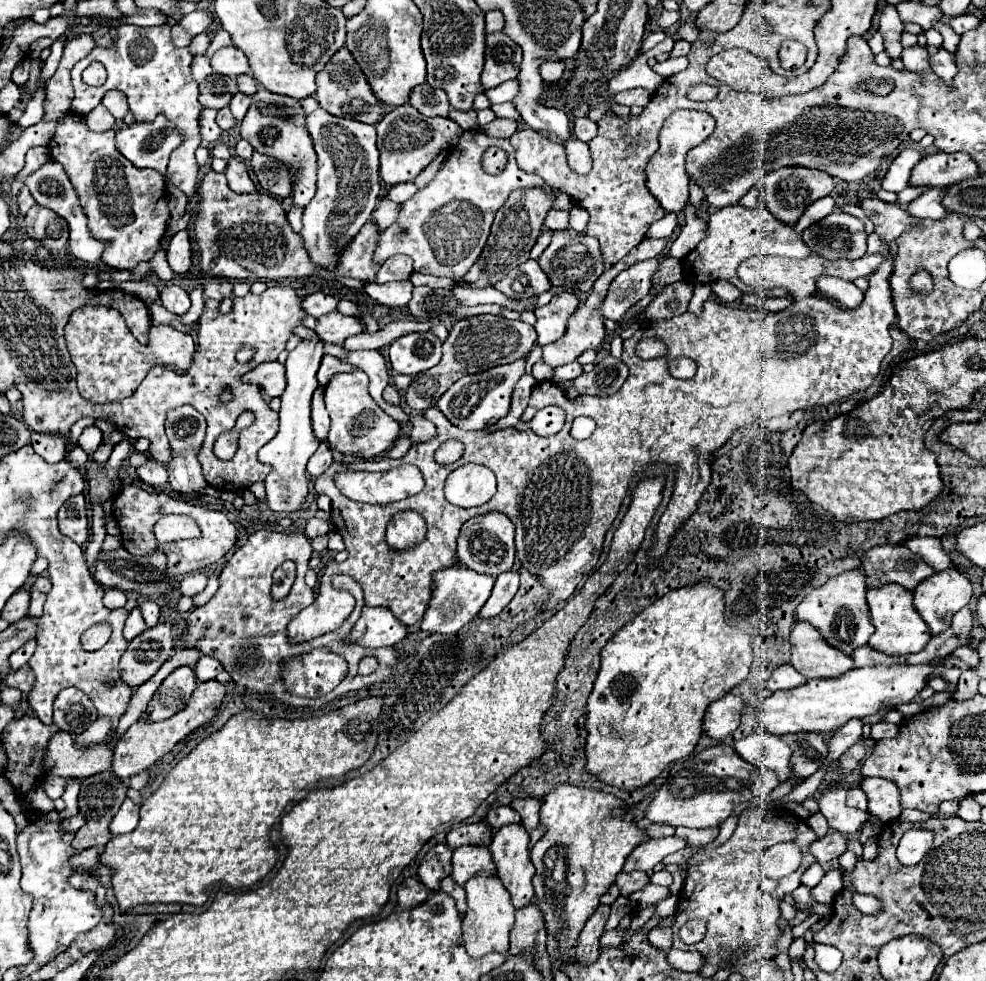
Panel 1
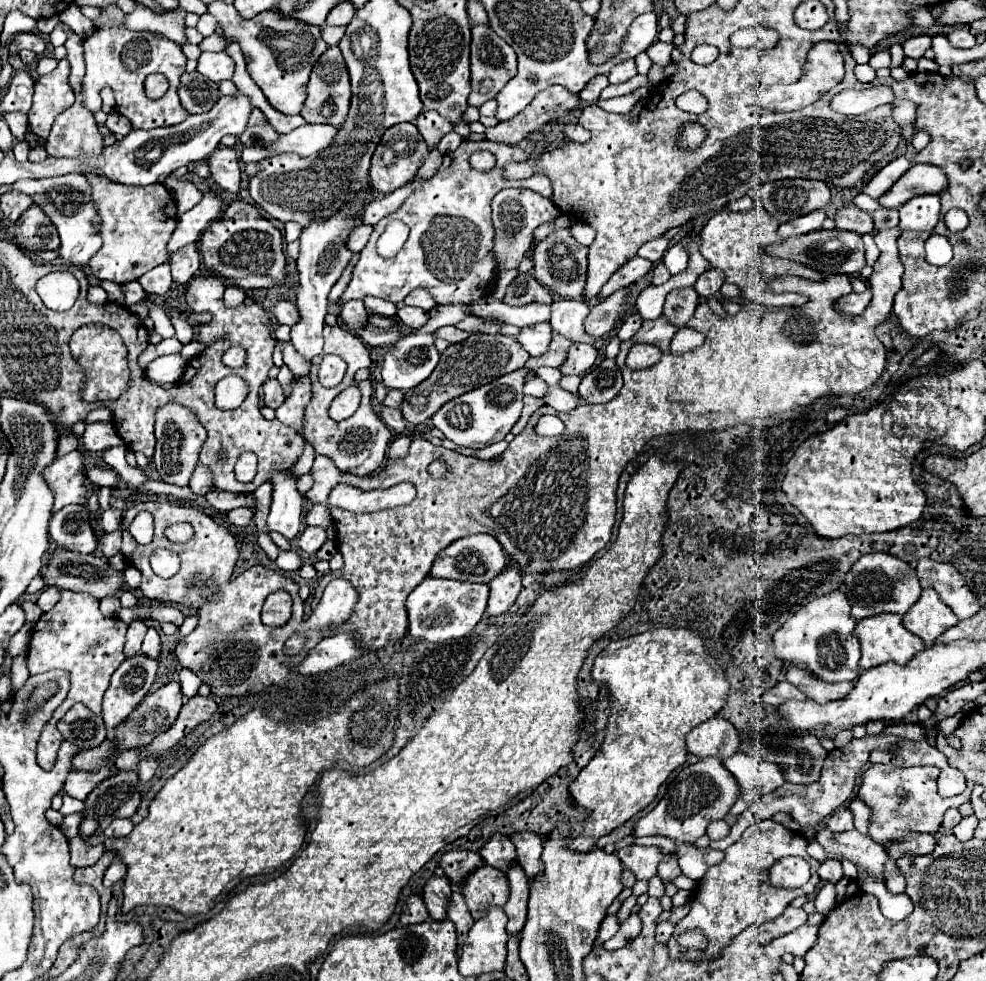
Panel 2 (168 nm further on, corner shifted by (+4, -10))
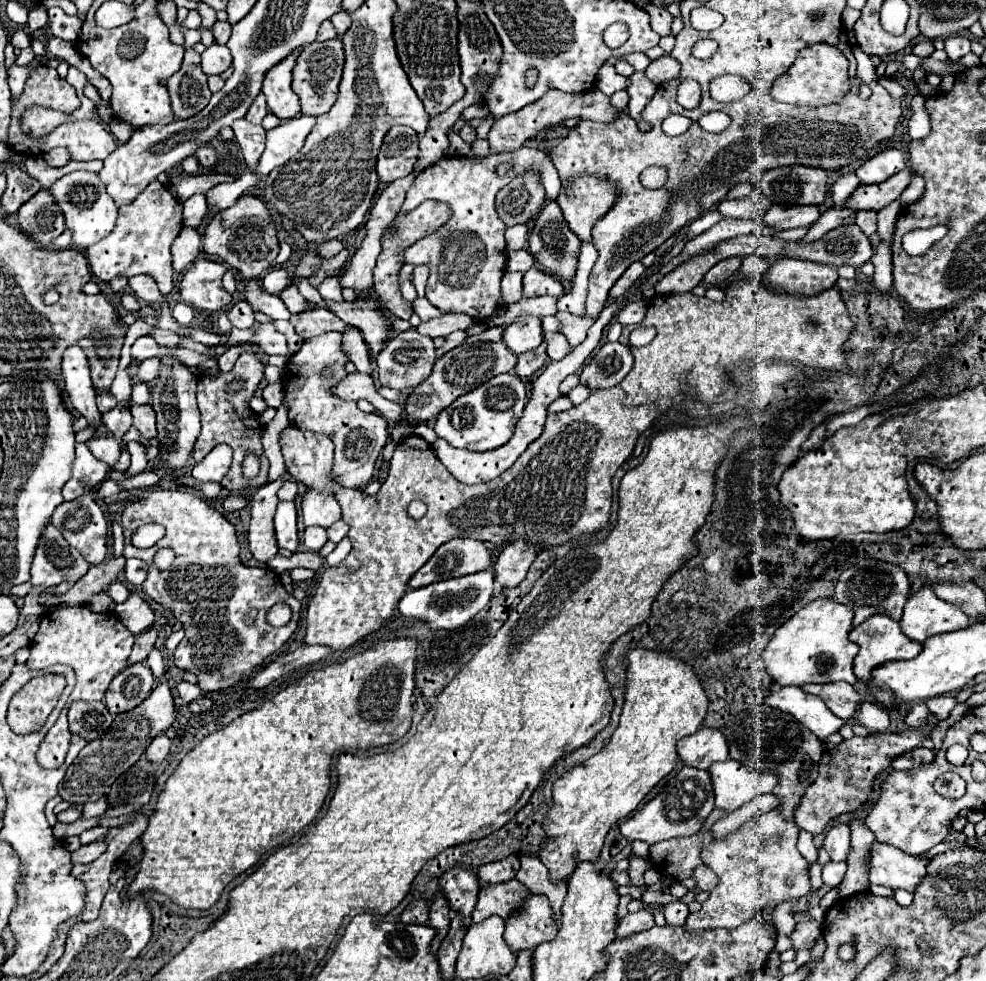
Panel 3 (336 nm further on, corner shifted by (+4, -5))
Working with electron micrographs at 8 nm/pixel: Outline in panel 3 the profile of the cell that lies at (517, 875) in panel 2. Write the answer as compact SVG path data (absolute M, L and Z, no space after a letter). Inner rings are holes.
M530 895L528 903L522 905L522 909L506 921L504 941L508 943L512 953L518 953L552 941L556 935L558 927L552 919L550 903L546 901L546 897Z

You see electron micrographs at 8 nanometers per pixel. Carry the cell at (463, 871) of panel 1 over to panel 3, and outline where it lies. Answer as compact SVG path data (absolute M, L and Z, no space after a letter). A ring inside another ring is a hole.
M516 879L504 885L494 885L490 889L480 889L472 921L480 923L492 915L508 919L514 911L518 911L524 905L526 897L530 897L530 891Z

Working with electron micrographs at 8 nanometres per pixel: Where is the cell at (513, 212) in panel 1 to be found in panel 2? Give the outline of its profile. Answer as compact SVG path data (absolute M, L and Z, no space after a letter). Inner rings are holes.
M502 190L494 196L492 200L492 222L494 222L494 262L496 262L496 274L500 272L508 272L508 270L516 270L520 260L526 256L526 252L532 246L534 240L534 230L548 222L554 220L560 212L556 210L554 202L550 198L544 198L536 192L530 190Z

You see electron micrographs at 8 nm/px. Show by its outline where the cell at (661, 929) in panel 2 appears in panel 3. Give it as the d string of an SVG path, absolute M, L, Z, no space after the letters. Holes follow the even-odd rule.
M672 901L672 903L664 905L664 917L666 917L668 925L682 925L682 923L686 923L688 913L690 911L688 911L688 907L682 901Z

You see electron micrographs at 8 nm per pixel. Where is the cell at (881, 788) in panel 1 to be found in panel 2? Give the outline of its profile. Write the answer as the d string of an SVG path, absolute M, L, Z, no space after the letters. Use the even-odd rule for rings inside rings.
M852 798L848 808L854 812L854 826L866 834L868 832L868 826L870 826L870 816L872 816L872 808L862 800L862 798Z

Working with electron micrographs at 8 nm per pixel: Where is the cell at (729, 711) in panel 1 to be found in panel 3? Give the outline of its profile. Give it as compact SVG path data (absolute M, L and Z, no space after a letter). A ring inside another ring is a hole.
M700 727L694 735L680 739L676 751L684 765L696 769L708 769L712 763L728 759L724 735L718 729L708 727Z

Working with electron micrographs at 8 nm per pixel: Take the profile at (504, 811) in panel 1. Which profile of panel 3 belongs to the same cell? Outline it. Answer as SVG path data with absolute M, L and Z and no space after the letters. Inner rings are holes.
M506 857L502 861L494 861L490 865L482 865L482 869L478 869L478 883L482 887L490 887L496 883L504 883L516 877L520 869L520 859L518 857Z

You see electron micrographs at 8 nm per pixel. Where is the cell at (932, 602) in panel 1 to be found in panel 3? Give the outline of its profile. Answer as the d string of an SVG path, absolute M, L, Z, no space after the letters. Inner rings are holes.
M920 587L904 605L904 615L900 619L902 631L918 643L924 643L936 633L948 633L966 629L970 617L956 605L950 605L934 595L930 587Z

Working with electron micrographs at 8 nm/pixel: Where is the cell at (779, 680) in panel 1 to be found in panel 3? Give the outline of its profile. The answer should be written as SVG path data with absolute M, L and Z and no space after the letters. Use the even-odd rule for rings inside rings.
M800 687L778 689L766 697L766 703L784 713L790 713L820 739L836 733L844 725L844 721L836 717L818 697L804 693Z

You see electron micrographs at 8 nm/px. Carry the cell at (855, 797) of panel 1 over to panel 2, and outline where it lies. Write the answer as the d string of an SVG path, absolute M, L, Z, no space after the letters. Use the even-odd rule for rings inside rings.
M850 808L836 810L828 820L828 828L830 830L852 830L854 828L854 814L850 812Z

